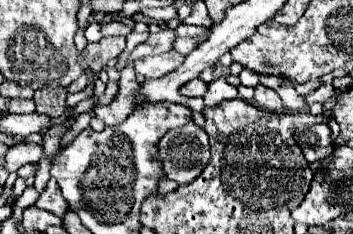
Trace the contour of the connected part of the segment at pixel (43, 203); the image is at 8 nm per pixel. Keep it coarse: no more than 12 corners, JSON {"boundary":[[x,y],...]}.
{"boundary":[[55,178],[49,180],[35,206],[59,216],[69,210]]}

